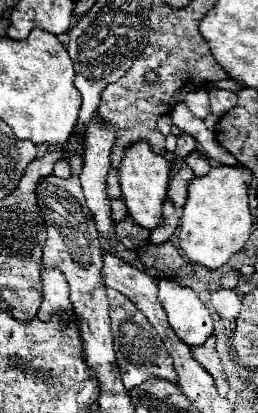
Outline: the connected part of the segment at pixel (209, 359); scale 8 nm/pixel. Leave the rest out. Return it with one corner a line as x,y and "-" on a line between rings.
209,336
203,344
193,346
193,348
191,348
191,354
193,354
193,358
215,378
219,396
227,396
229,384
227,384
223,366
221,366
221,362
219,362
219,356
217,356
217,350
215,350
215,338

